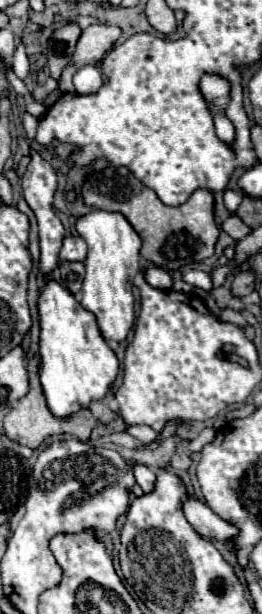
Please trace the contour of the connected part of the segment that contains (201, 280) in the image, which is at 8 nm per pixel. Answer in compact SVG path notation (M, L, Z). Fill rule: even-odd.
M192 269L192 271L184 273L182 279L184 279L186 283L198 287L198 289L204 289L204 291L210 291L210 289L212 289L212 277L210 277L210 273L206 273L206 271L196 271L196 269Z

